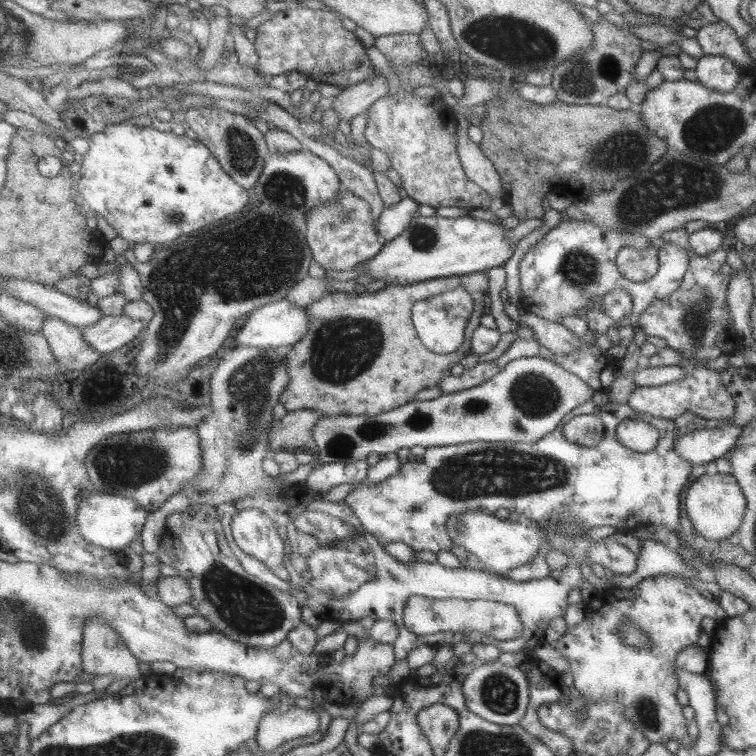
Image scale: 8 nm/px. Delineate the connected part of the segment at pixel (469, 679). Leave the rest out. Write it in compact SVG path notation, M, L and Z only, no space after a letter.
M500 662L479 663L462 682L466 704L470 711L494 724L518 725L524 718L529 704L529 683L519 667Z

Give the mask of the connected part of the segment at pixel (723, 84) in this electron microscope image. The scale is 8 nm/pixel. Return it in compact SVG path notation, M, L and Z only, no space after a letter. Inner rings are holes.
M704 55L695 68L698 83L714 91L730 92L739 83L738 65L726 56Z

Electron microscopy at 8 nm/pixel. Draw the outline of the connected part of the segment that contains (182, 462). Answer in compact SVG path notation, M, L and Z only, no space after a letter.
M198 426L120 433L94 448L88 464L98 492L134 496L152 513L204 472L204 447Z

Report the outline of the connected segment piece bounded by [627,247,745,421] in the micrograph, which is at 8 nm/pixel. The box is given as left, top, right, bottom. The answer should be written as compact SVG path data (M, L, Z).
M722 247L706 256L700 256L692 249L688 250L690 264L680 287L670 296L652 302L638 318L638 328L647 335L664 338L666 346L683 355L683 360L678 365L684 367L686 378L651 388L637 386L628 397L627 403L637 414L650 414L670 421L685 412L693 412L708 420L729 420L734 415L736 402L722 384L721 371L705 366L707 360L727 352L732 355L740 353L745 346L743 336L735 330L727 300L731 277L721 274L722 266L726 263L726 254L727 250Z

